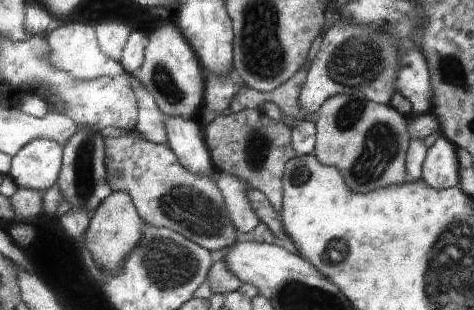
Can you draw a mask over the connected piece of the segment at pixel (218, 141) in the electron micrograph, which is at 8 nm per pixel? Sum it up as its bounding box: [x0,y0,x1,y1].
[203,109,296,214]

